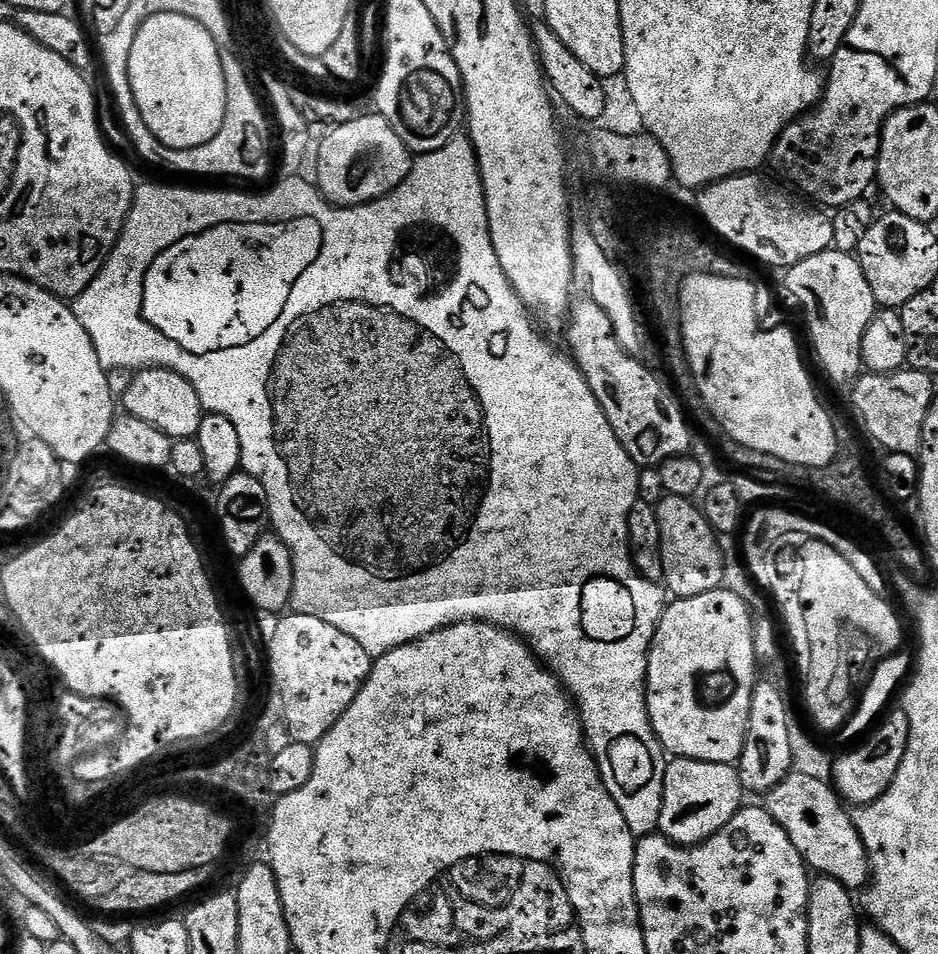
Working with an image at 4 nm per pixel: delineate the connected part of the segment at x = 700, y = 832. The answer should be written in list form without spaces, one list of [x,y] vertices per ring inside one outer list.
[[[683,758],[671,762],[673,764],[662,772],[664,793],[660,799],[659,835],[681,846],[700,844],[720,830],[742,807],[742,789],[735,767]]]

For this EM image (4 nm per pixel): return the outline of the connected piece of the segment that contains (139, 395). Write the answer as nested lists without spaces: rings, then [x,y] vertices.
[[[146,368],[137,371],[132,377],[130,388],[126,390],[122,397],[122,403],[129,417],[134,420],[141,420],[150,426],[154,426],[162,434],[166,434],[169,440],[175,442],[177,440],[186,440],[195,437],[202,409],[200,399],[194,390],[194,386],[190,382],[186,382],[186,378],[182,378],[177,372],[171,372],[168,368]]]

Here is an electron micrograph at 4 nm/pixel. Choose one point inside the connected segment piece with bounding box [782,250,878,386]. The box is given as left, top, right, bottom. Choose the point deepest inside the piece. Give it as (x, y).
(839, 302)

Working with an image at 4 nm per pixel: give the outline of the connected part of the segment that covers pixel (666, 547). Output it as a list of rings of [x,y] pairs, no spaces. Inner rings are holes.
[[[665,495],[661,504],[655,505],[656,522],[660,531],[660,571],[662,573],[663,587],[667,589],[673,597],[685,600],[694,598],[698,594],[706,594],[710,590],[721,587],[724,580],[724,556],[720,553],[720,544],[717,533],[713,532],[705,519],[703,511],[699,507],[692,505],[691,499],[683,496]]]

